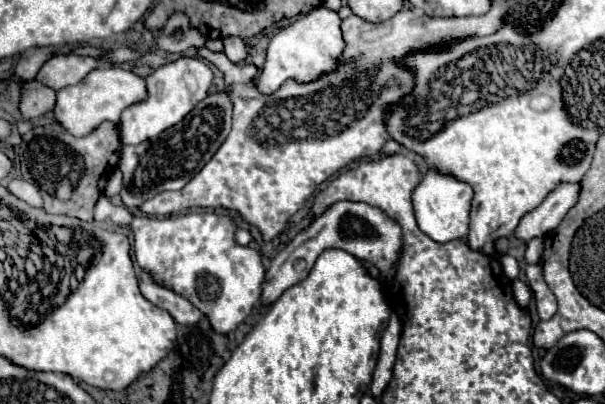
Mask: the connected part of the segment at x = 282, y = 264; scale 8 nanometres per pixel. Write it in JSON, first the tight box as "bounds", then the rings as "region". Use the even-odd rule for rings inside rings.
{"bounds":[262,201,402,305],"region":[[[336,201],[334,205],[326,207],[326,211],[310,221],[310,225],[300,231],[270,263],[266,277],[262,281],[262,305],[272,305],[288,287],[302,281],[310,269],[314,267],[316,257],[324,249],[344,249],[360,261],[374,265],[380,271],[380,279],[388,281],[396,275],[396,263],[402,255],[402,227],[398,221],[386,215],[386,211],[372,207],[362,201]]]}

